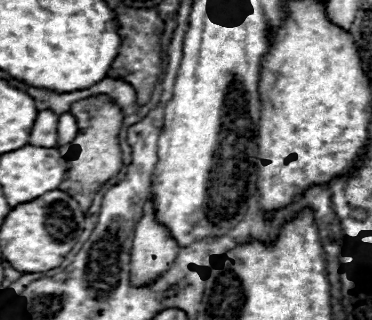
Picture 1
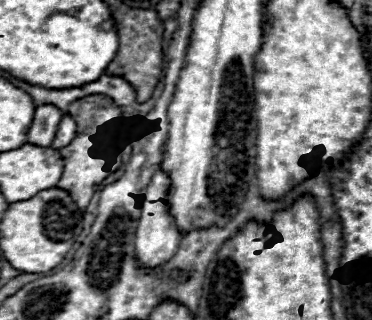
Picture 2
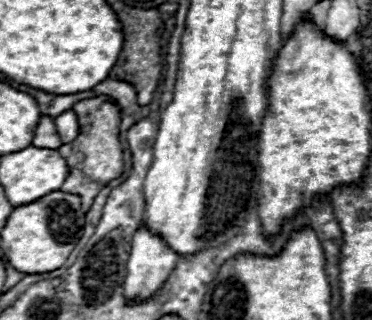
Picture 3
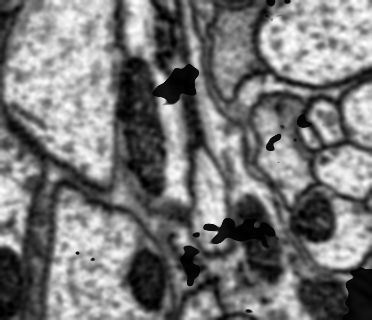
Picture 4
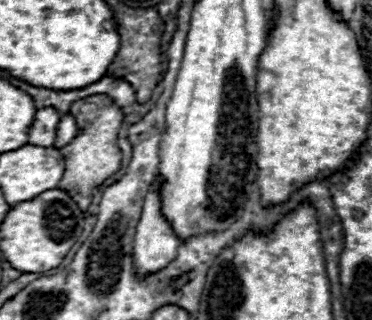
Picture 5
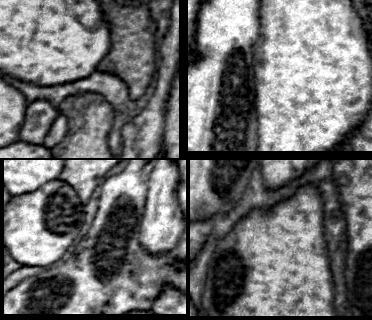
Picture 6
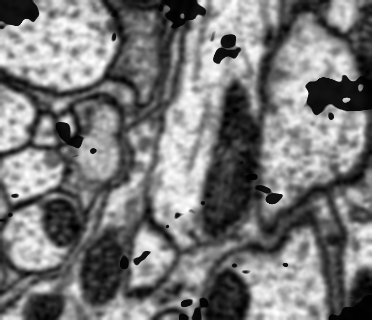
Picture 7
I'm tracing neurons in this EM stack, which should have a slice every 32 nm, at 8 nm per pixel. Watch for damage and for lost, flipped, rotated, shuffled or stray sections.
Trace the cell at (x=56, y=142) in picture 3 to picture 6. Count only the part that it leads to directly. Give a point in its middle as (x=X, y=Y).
(x=40, y=115)

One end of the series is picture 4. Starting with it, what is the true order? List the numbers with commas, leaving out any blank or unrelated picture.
4, 6, 2, 5, 1, 7, 3

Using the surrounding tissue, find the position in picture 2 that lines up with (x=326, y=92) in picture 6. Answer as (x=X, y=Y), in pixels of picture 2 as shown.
(x=324, y=101)

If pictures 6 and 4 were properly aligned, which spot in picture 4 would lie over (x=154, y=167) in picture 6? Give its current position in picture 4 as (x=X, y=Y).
(x=220, y=173)

